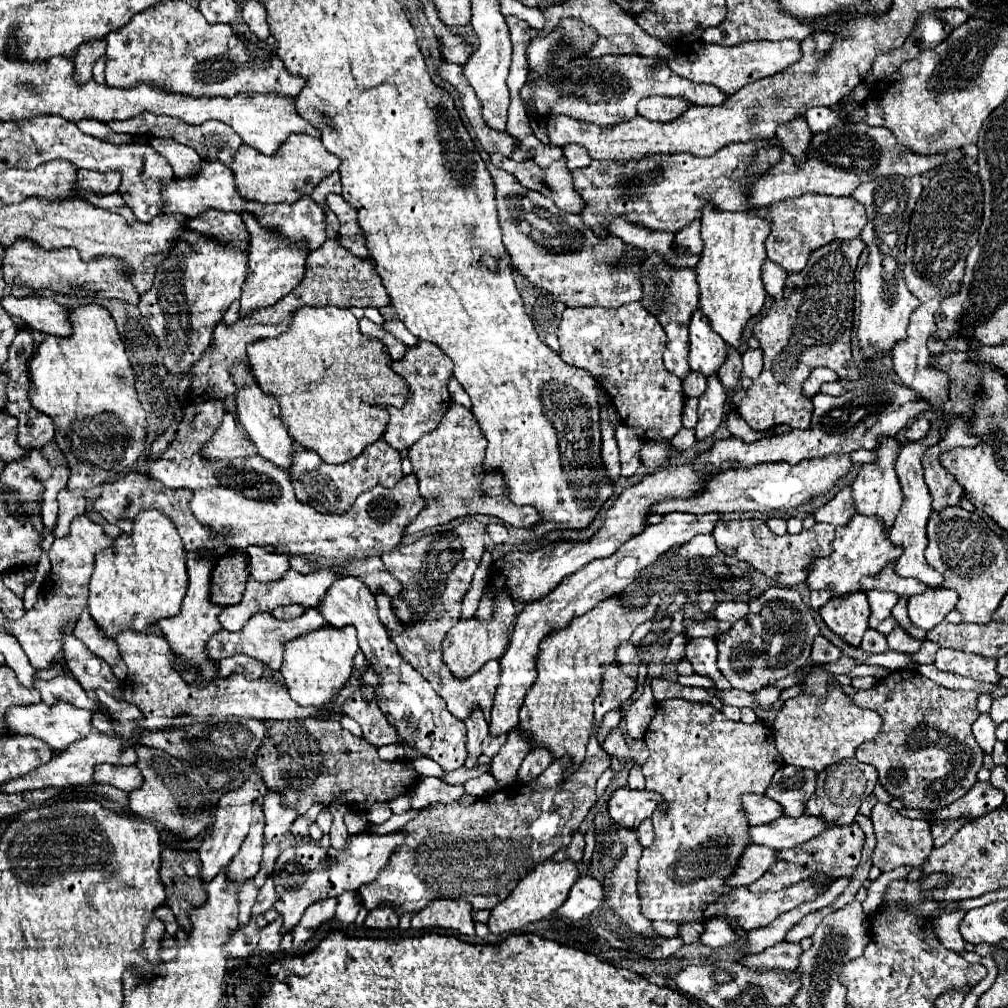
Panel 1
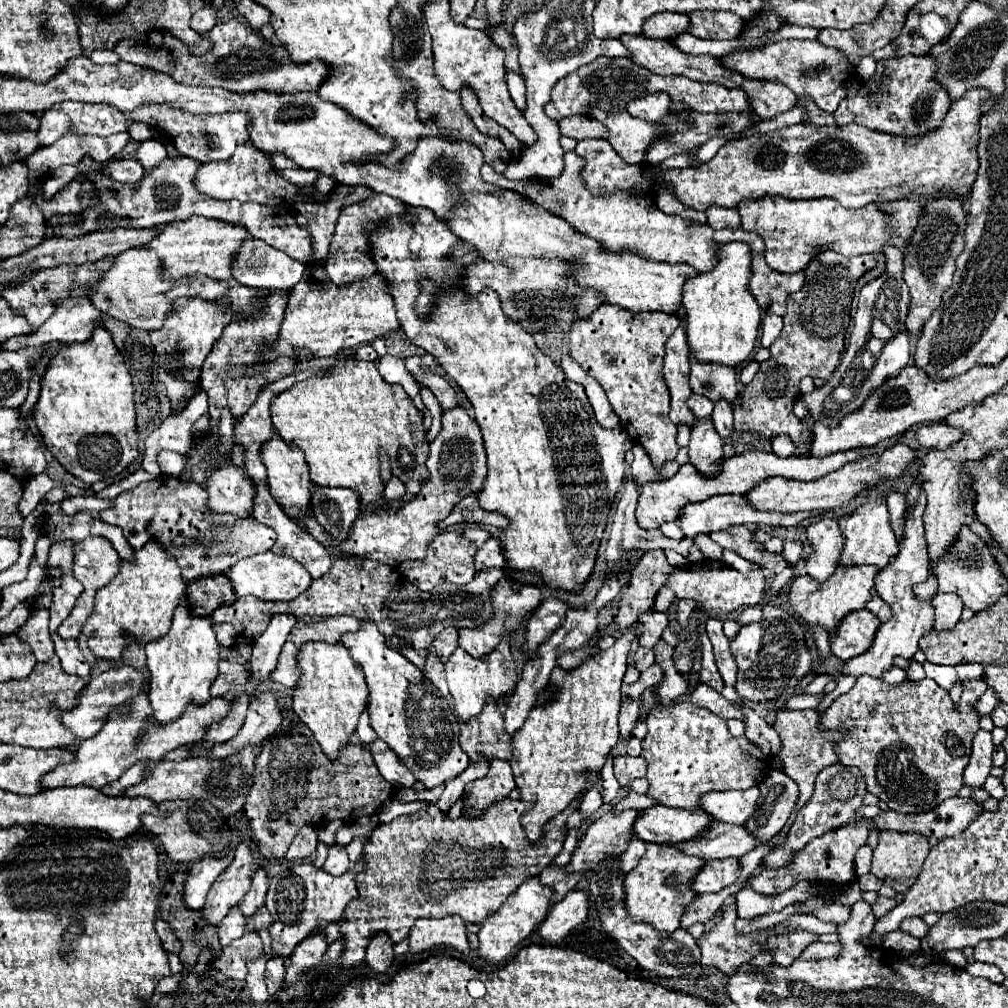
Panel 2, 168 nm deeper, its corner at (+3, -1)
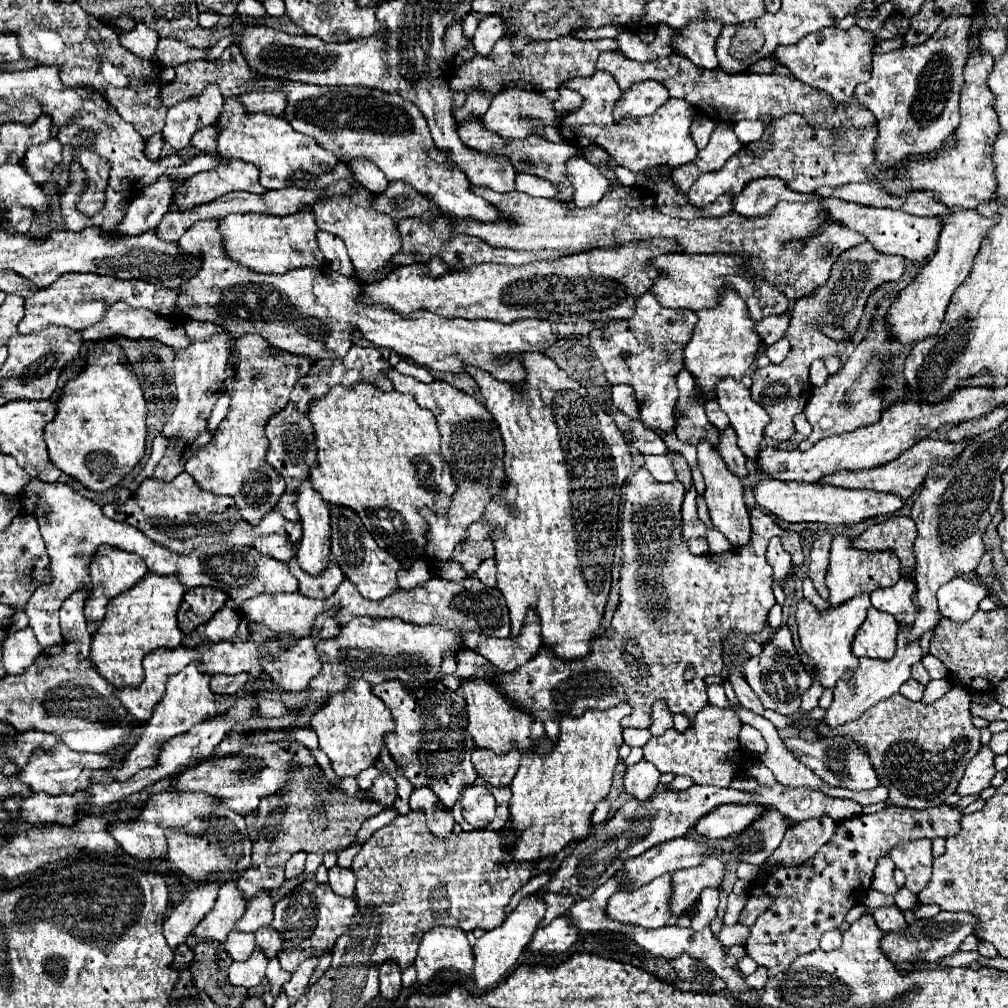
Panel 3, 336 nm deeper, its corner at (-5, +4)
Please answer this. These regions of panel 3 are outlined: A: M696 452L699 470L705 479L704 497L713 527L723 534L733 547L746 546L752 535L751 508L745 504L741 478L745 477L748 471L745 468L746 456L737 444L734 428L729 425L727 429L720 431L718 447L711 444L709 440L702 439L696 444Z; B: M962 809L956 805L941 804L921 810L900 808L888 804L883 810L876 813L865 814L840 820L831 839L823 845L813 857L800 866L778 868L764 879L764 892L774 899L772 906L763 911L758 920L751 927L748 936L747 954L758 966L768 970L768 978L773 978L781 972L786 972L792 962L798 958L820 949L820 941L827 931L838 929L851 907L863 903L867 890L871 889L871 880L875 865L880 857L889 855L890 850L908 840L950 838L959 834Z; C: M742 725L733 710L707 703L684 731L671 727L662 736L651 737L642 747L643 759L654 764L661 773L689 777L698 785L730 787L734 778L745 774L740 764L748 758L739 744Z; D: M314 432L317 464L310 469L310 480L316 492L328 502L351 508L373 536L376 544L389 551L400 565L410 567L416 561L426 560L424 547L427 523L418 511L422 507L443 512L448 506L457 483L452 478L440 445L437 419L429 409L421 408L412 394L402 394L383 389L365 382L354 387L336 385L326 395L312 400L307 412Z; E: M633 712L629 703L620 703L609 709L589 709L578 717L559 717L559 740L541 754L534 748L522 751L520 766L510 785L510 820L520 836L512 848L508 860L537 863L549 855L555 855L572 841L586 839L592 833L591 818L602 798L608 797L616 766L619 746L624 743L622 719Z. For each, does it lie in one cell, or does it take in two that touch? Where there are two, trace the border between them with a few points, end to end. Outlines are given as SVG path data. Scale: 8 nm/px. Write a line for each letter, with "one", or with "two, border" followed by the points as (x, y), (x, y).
A: two, border (718, 447), (719, 455), (723, 462), (741, 477)
B: one
C: one
D: one
E: one

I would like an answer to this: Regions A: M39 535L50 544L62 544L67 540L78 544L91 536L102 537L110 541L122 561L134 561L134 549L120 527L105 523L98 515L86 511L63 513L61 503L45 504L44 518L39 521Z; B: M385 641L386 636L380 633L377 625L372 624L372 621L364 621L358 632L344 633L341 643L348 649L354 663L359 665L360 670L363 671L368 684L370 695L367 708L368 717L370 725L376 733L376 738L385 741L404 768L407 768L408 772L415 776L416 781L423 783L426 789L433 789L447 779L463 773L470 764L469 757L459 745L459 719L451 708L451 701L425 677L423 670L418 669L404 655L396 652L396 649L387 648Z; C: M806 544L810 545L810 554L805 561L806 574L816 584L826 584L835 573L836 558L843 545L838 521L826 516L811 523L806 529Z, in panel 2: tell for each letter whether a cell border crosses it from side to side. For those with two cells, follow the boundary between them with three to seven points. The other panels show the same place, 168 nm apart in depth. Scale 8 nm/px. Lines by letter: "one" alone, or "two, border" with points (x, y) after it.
A: one
B: one
C: one

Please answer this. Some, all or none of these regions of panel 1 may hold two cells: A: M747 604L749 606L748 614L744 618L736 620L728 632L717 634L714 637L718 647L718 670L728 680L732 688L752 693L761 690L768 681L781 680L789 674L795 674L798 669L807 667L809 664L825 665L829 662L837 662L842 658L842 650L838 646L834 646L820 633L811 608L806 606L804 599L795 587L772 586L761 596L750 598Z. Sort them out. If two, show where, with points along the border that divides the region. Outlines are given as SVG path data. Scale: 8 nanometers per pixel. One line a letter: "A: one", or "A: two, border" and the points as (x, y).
A: two, border (819, 632), (811, 645), (808, 659), (810, 663)

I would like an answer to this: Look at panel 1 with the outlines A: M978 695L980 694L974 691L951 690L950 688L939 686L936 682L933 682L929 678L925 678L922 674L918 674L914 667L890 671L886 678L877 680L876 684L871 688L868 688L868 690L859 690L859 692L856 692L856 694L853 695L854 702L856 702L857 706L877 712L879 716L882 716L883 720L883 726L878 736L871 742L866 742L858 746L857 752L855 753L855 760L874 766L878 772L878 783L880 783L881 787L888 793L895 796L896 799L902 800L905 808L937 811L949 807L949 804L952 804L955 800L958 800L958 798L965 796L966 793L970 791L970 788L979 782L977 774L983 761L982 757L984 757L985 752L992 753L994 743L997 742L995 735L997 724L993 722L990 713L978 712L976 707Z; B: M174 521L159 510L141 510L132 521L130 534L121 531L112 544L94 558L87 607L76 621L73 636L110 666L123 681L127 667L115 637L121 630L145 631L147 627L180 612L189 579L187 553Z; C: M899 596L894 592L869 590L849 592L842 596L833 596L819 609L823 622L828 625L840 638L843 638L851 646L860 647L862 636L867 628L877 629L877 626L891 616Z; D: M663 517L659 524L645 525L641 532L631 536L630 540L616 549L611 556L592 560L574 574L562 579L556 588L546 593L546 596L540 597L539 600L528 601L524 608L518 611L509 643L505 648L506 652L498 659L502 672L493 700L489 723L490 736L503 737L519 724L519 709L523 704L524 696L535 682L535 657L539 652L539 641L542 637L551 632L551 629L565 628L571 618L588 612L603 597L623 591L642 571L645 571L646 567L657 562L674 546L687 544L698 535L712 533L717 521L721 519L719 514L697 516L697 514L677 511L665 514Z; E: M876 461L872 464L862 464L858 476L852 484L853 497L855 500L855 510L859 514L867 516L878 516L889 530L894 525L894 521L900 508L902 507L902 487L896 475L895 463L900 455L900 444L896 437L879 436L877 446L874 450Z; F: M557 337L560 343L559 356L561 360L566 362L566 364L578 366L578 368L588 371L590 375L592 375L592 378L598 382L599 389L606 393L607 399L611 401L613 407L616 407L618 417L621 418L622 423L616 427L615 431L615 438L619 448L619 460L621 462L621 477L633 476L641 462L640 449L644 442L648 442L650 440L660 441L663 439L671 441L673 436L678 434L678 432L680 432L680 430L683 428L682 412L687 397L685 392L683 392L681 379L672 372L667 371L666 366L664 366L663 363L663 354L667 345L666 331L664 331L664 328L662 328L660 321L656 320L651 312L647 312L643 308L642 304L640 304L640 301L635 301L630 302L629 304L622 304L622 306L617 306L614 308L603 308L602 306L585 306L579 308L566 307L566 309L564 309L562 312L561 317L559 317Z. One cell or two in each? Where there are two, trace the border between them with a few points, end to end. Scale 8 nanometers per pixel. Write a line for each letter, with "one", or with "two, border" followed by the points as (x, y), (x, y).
A: two, border (980, 713), (971, 723), (970, 728), (975, 741), (984, 752)
B: two, border (87, 607), (89, 615), (97, 625), (107, 635), (114, 638)
C: two, border (865, 591), (870, 610), (867, 619), (869, 627)
D: one
E: one
F: two, border (622, 424), (629, 425), (643, 442)

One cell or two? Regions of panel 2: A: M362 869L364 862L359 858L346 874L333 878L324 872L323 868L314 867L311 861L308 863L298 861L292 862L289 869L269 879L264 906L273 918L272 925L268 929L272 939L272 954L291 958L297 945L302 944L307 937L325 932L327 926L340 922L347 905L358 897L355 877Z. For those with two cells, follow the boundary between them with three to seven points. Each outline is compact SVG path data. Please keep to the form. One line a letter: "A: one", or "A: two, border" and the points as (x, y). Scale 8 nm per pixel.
A: one

